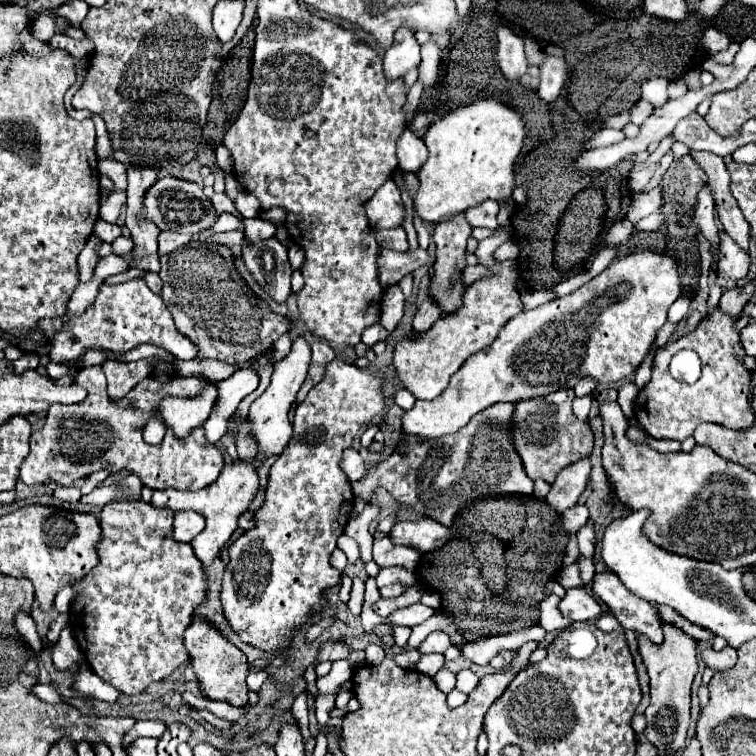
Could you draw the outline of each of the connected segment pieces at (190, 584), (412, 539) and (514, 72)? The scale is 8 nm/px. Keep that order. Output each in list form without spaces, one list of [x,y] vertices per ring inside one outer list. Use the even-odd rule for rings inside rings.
[[[144,501],[110,503],[102,509],[100,527],[102,535],[96,545],[98,565],[72,585],[76,597],[70,605],[68,623],[90,669],[118,691],[138,695],[152,681],[162,681],[180,665],[188,663],[188,651],[184,649],[182,635],[192,623],[196,609],[206,599],[208,579],[202,563],[198,563],[198,557],[194,555],[194,549],[188,543],[174,539],[174,511],[168,507],[160,509]]]
[[[420,519],[420,521],[398,521],[388,537],[396,545],[414,547],[420,553],[428,553],[434,549],[440,549],[452,535],[452,529],[436,523],[434,519]]]
[[[504,25],[498,27],[498,65],[508,81],[518,81],[528,67],[524,41]]]

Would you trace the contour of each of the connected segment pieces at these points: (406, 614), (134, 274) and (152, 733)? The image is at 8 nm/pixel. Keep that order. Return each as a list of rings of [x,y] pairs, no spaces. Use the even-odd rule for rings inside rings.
[[[412,603],[408,607],[396,609],[388,619],[396,625],[406,625],[406,627],[414,627],[418,623],[424,623],[428,617],[432,617],[434,611],[422,603]]]
[[[131,268],[121,274],[108,277],[105,280],[105,283],[107,283],[108,285],[116,285],[119,283],[124,283],[126,281],[129,281],[130,279],[142,278],[145,274],[146,274],[146,271],[143,269]]]
[[[138,721],[138,723],[130,729],[130,733],[124,735],[122,749],[124,749],[124,753],[126,753],[128,745],[130,745],[134,739],[138,739],[138,737],[142,737],[142,735],[148,735],[148,737],[162,737],[164,731],[166,731],[166,725],[164,725],[162,721]]]

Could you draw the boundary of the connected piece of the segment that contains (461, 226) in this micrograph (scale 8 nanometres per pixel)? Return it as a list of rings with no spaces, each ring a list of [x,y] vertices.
[[[464,213],[454,215],[448,221],[442,221],[434,229],[434,243],[436,243],[436,261],[434,261],[434,275],[430,277],[428,295],[442,307],[440,315],[450,315],[454,307],[462,305],[462,295],[466,291],[466,285],[462,283],[462,267],[466,267],[466,241],[470,237],[472,227],[468,225]]]

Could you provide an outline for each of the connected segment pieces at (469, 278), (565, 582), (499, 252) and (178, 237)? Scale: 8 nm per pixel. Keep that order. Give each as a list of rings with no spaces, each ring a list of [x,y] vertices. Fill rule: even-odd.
[[[482,265],[466,267],[466,269],[464,269],[464,283],[470,285],[470,283],[474,283],[474,281],[486,277],[486,275],[490,275],[490,271],[486,271],[486,267],[482,267]]]
[[[568,565],[568,567],[564,567],[560,573],[558,573],[558,577],[556,577],[556,581],[564,587],[564,589],[572,589],[572,587],[584,587],[584,583],[582,583],[582,577],[580,577],[580,571],[578,571],[578,565]]]
[[[506,241],[506,243],[502,243],[502,245],[494,251],[494,257],[496,257],[498,261],[510,261],[510,259],[516,259],[518,253],[520,253],[518,245],[516,245],[514,241]]]
[[[160,231],[160,235],[158,235],[158,253],[166,255],[166,253],[186,245],[188,241],[190,241],[190,235],[182,235],[182,233],[176,233],[176,231]]]

